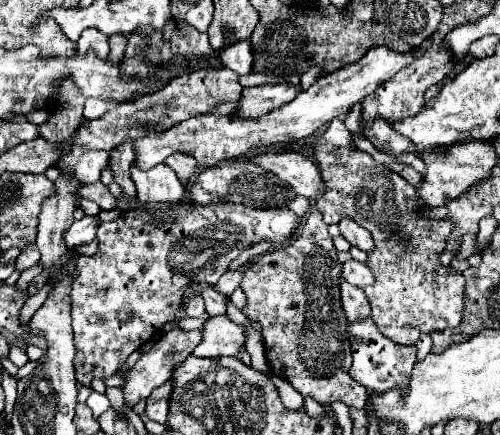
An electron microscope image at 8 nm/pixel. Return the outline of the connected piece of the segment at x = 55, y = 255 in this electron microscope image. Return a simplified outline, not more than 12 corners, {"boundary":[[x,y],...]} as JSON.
{"boundary":[[60,174],[54,198],[42,202],[36,246],[52,276],[68,254],[80,184]]}

